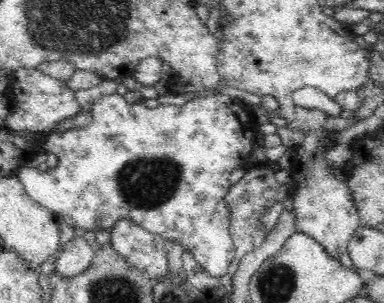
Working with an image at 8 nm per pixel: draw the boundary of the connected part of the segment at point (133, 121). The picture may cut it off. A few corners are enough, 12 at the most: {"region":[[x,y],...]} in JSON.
{"region":[[100,95],[42,141],[26,194],[72,228],[121,220],[212,277],[252,106]]}

